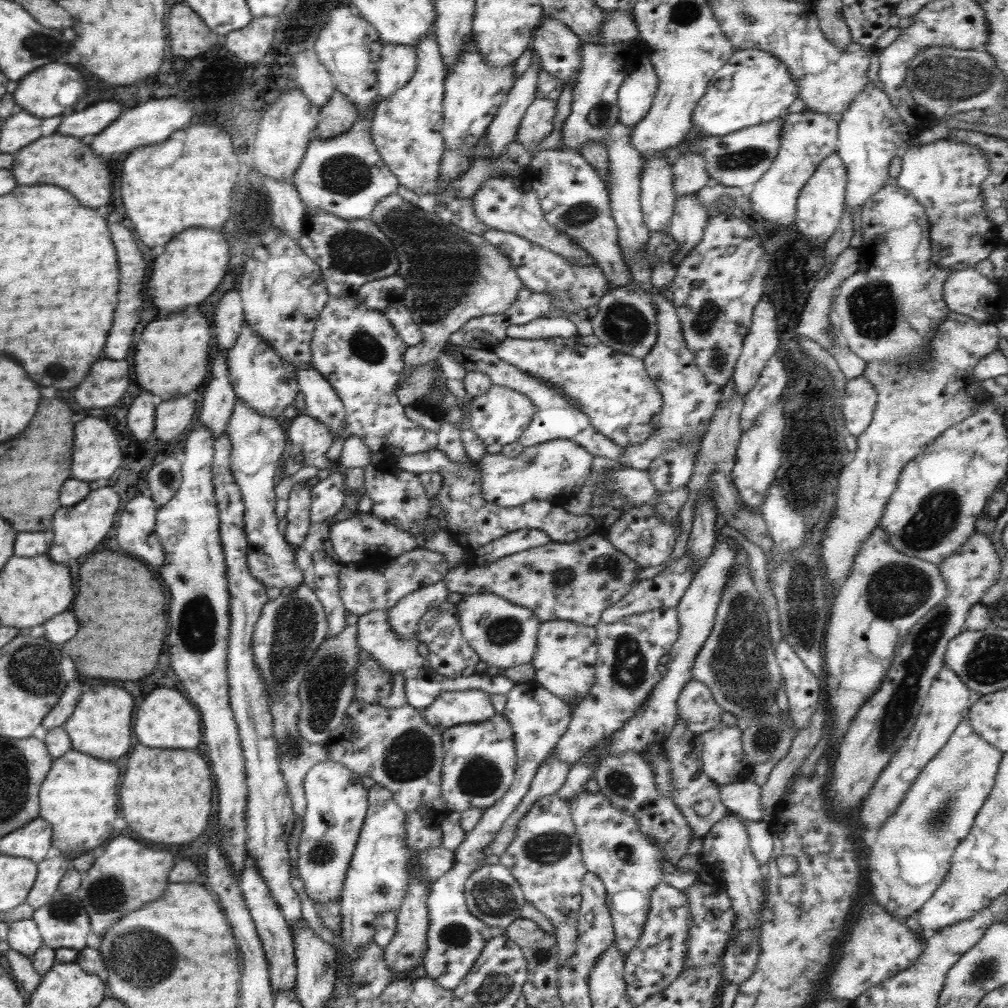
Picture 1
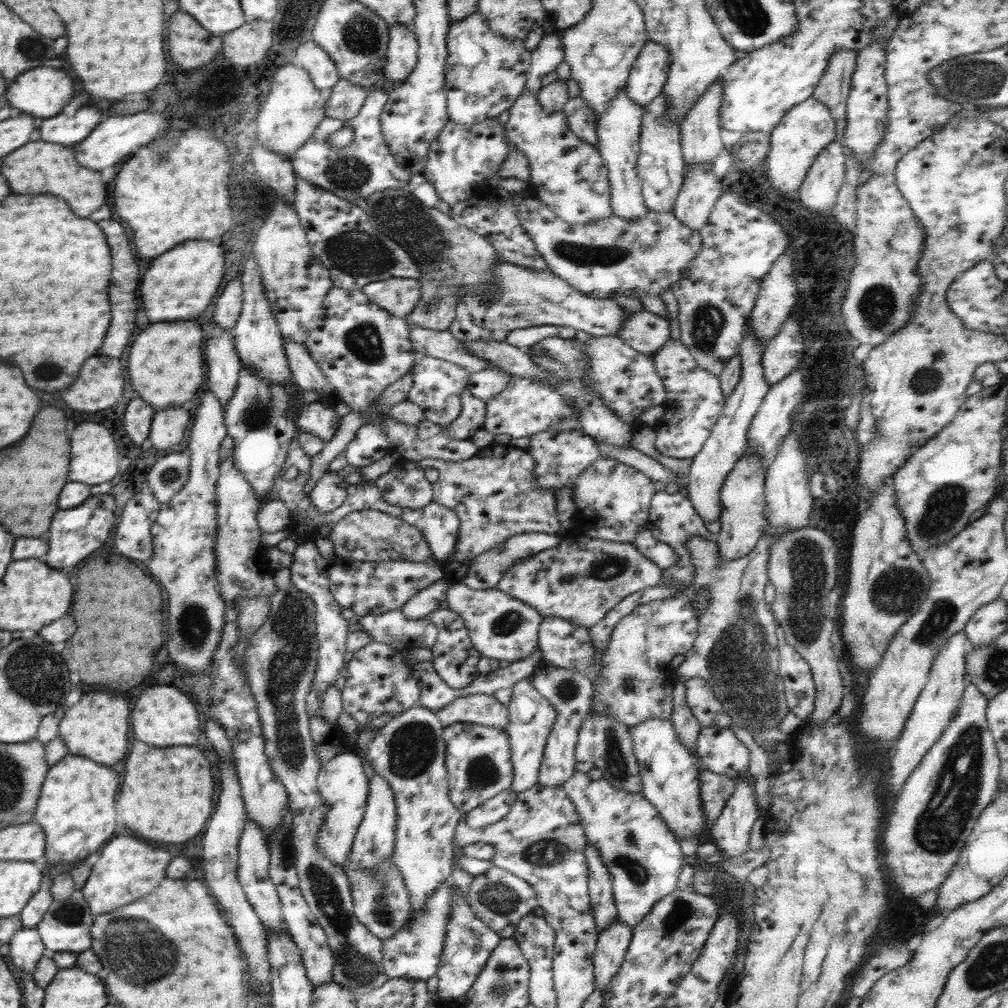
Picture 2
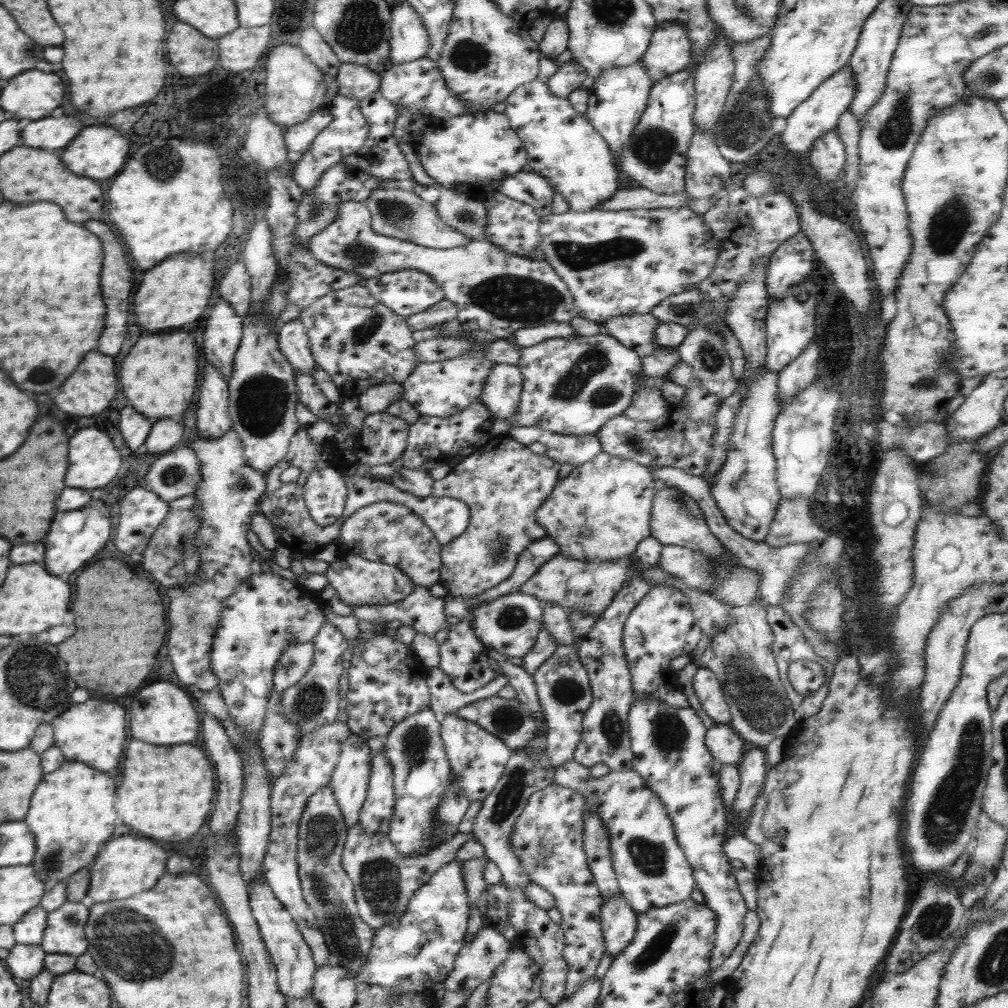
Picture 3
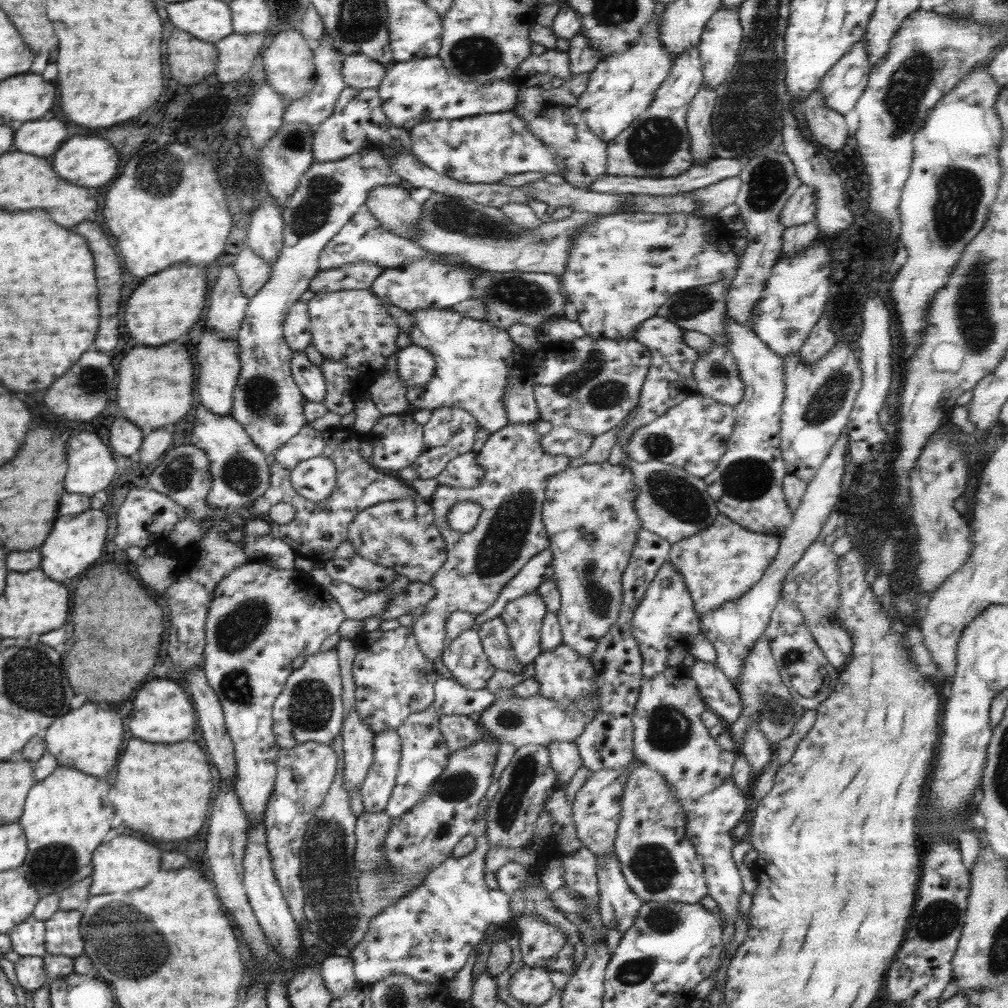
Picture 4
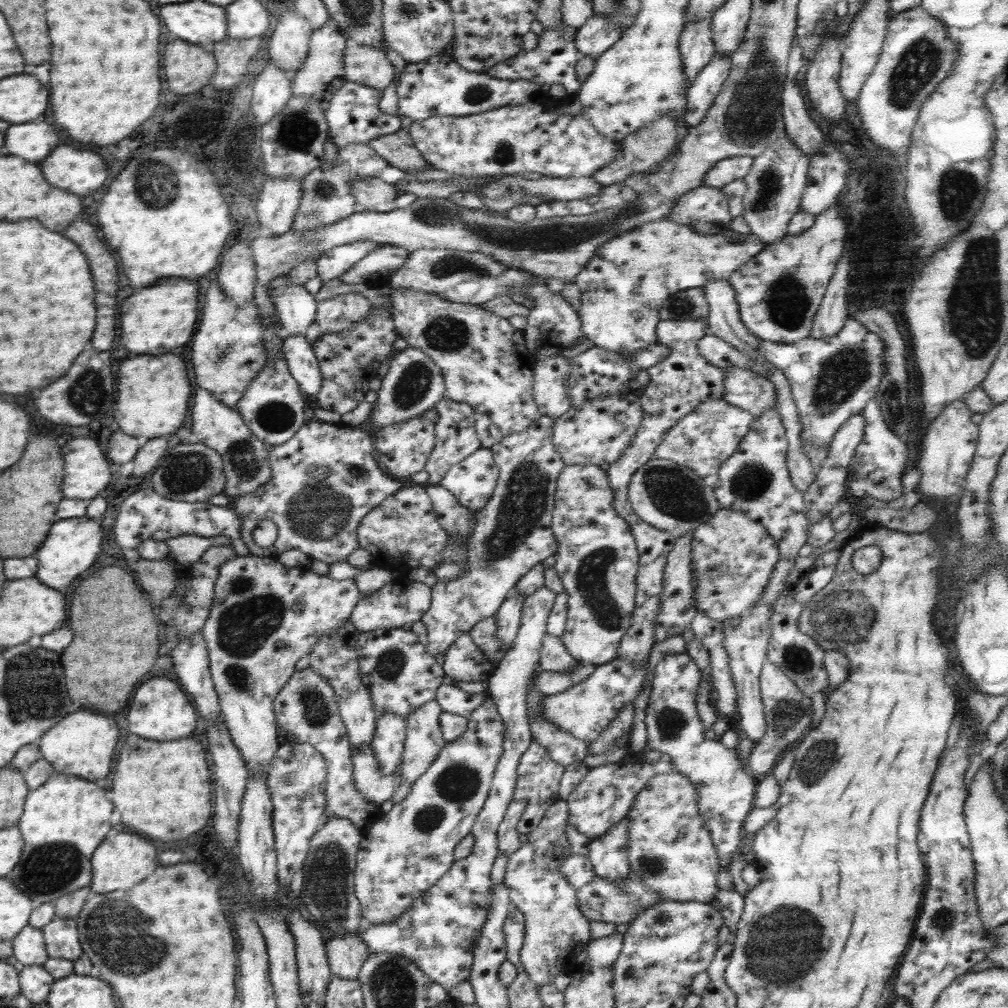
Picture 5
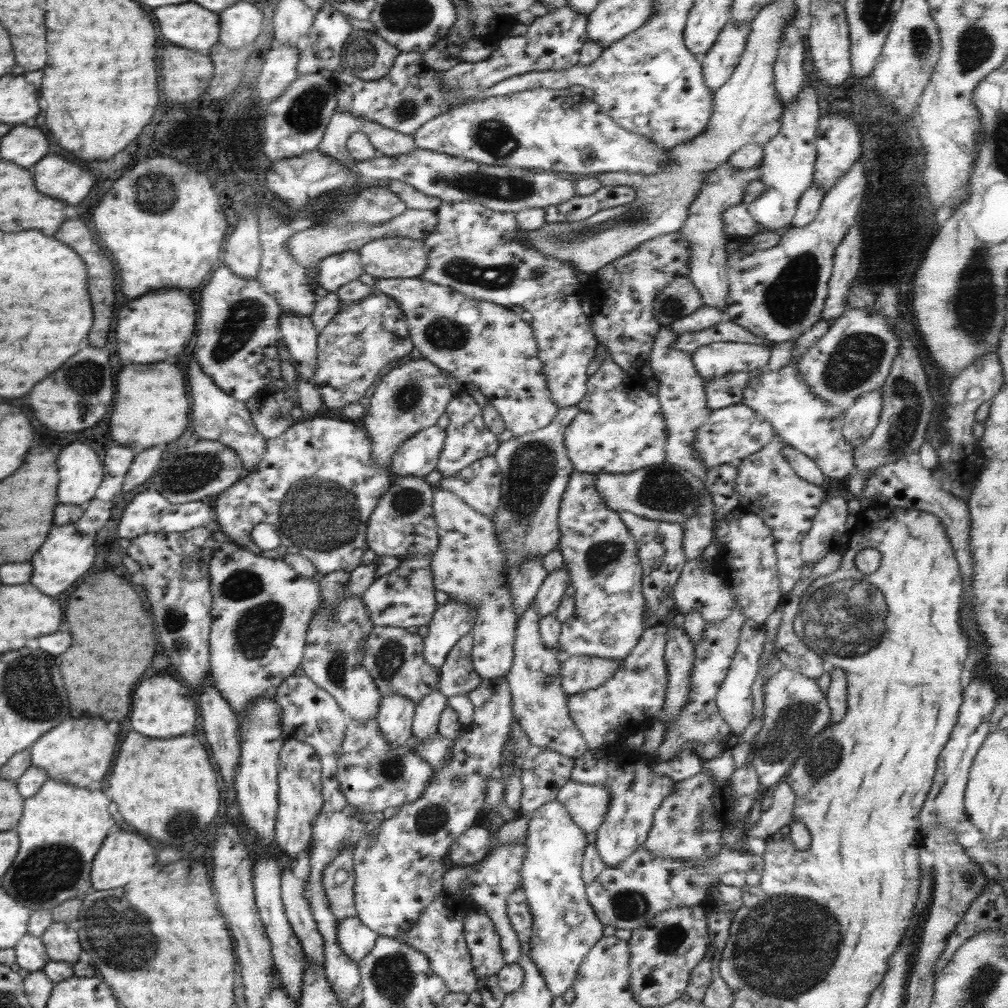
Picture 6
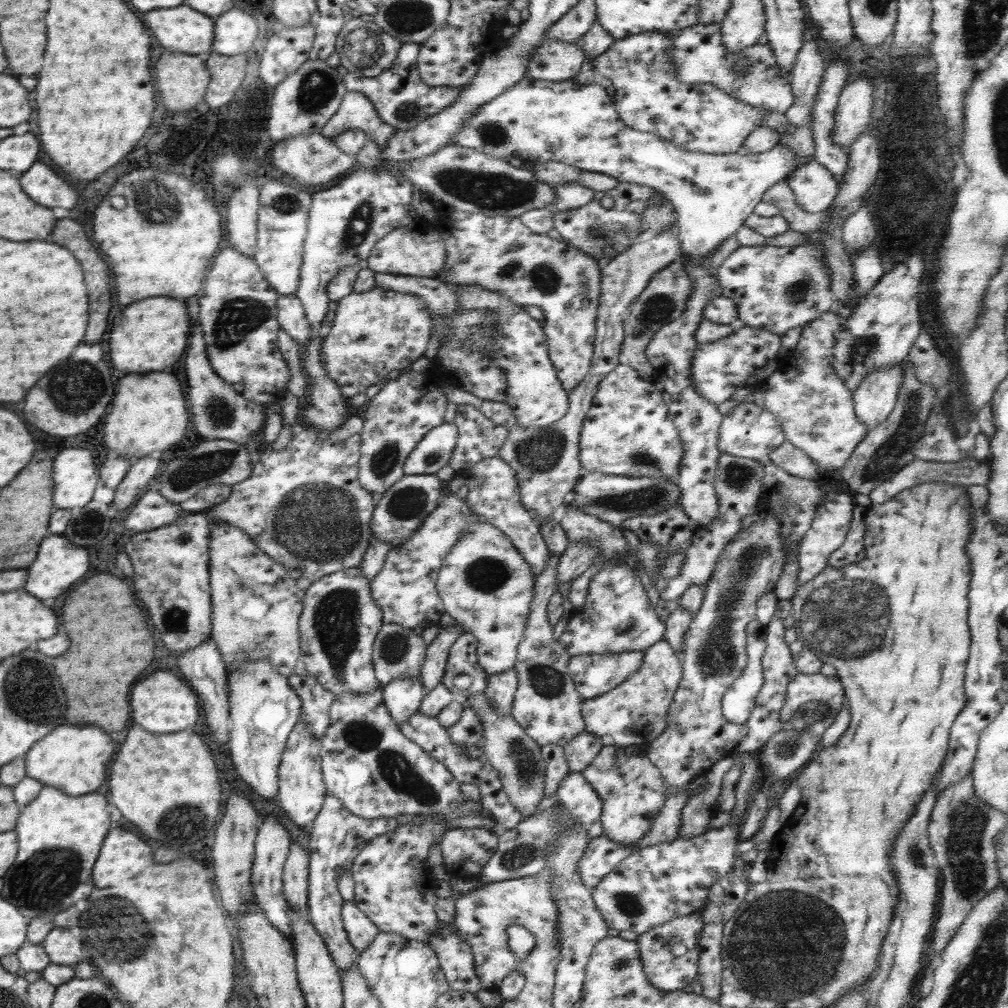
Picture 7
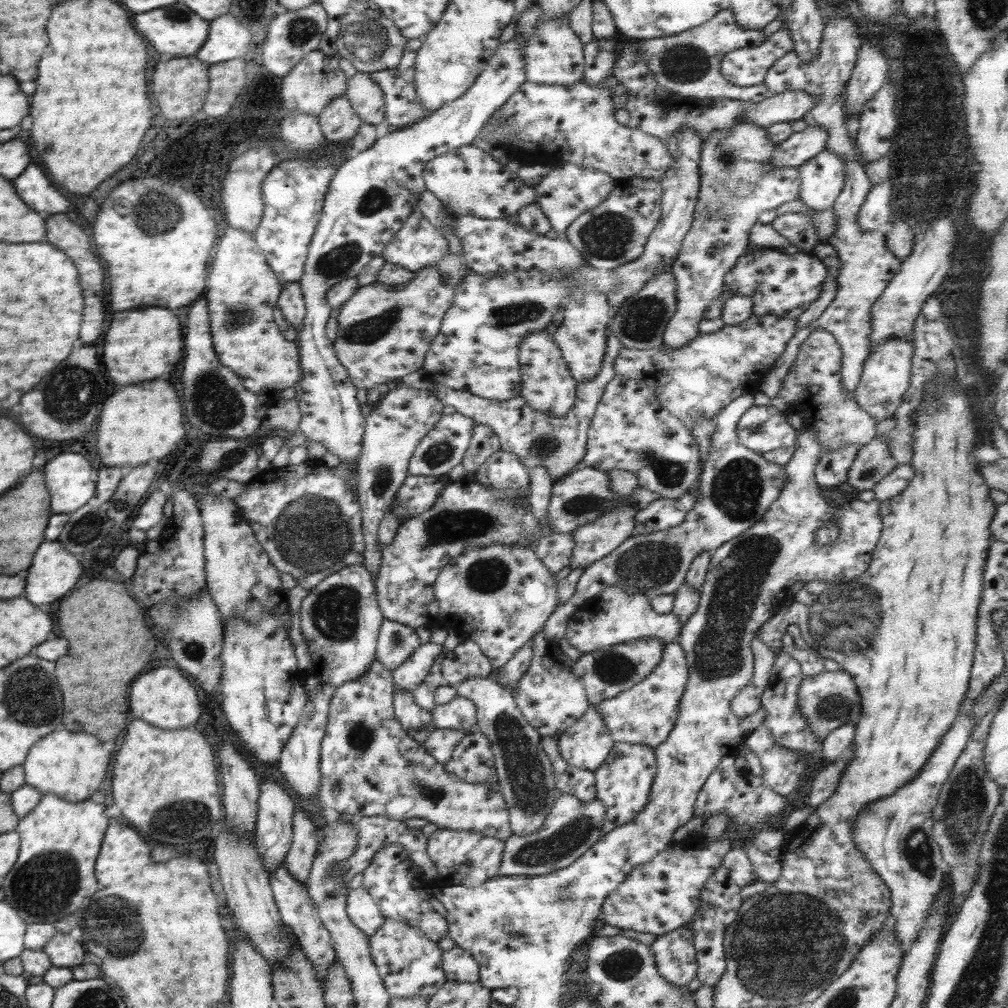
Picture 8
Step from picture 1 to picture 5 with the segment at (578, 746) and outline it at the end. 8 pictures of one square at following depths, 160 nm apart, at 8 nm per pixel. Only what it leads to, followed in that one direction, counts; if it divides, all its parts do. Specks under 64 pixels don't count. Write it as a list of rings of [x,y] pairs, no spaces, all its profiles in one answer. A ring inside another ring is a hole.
[[[693,530],[681,536],[675,542],[670,554],[668,554],[665,566],[663,589],[660,593],[660,608],[653,620],[655,642],[660,644],[675,634],[683,634],[684,628],[691,624],[697,615],[697,609],[692,606],[692,537]]]

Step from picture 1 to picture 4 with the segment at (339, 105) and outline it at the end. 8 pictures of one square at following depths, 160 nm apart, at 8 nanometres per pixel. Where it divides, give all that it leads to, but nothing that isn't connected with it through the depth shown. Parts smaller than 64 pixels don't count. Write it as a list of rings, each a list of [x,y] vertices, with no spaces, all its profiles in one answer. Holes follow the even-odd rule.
[[[358,53],[346,55],[341,73],[346,87],[357,90],[377,90],[386,74],[383,64]]]

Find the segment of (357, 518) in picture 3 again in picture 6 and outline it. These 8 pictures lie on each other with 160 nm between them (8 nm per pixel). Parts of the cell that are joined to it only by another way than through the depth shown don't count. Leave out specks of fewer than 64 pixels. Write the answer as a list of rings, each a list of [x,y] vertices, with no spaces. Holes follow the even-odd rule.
[[[400,476],[393,479],[390,488],[378,501],[370,515],[366,542],[378,558],[392,556],[400,560],[408,555],[434,555],[439,545],[438,527],[433,515],[433,496],[437,485],[429,484],[424,477]]]

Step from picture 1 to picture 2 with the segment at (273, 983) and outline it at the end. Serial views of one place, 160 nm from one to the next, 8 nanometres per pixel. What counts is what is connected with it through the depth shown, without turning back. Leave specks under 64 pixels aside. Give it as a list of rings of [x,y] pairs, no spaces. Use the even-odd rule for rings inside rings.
[[[247,818],[245,821],[238,850],[237,875],[248,903],[254,908],[256,915],[260,916],[260,921],[266,929],[284,931],[287,927],[284,920],[282,920],[280,900],[278,900],[275,884],[271,881],[271,876],[268,872],[271,845],[265,838],[265,834],[261,831],[261,828],[255,823],[255,820]]]

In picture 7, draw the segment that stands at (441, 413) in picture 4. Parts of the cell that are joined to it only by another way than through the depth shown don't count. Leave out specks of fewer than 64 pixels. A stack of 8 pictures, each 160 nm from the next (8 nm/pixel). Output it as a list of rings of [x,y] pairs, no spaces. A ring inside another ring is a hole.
[[[457,405],[454,425],[458,427],[458,442],[448,466],[463,471],[489,457],[497,457],[506,441],[508,430],[492,423],[477,408]]]

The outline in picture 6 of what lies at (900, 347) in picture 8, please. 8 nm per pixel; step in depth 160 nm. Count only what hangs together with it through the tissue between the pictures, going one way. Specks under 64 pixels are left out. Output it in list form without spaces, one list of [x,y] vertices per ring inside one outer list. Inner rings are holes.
[[[881,388],[867,392],[856,399],[843,421],[844,440],[856,448],[868,441],[882,414]]]

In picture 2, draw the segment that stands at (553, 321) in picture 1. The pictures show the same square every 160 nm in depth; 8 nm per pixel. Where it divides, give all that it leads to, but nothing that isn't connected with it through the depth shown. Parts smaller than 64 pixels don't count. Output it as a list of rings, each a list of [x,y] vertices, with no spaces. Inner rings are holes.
[[[543,324],[542,326],[529,326],[528,328],[516,328],[510,331],[506,337],[506,342],[512,346],[526,351],[534,347],[538,342],[548,337],[560,337],[562,339],[574,339],[576,335],[574,328],[570,326],[552,326],[552,324]]]

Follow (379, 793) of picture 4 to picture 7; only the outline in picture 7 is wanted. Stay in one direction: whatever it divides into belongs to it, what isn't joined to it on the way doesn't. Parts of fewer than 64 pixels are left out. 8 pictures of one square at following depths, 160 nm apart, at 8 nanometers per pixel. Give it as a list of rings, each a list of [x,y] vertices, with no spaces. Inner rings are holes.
[[[403,676],[391,680],[383,688],[384,704],[392,715],[394,722],[400,725],[412,716],[425,696],[424,685],[419,676]]]

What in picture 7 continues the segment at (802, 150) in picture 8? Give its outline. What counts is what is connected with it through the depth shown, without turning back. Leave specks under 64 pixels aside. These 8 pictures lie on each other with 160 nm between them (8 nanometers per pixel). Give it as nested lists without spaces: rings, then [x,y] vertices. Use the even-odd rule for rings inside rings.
[[[522,78],[516,86],[508,88],[502,95],[481,104],[471,114],[467,123],[454,133],[451,144],[475,148],[488,156],[507,160],[520,158],[526,163],[556,160],[588,172],[601,172],[613,176],[620,183],[632,183],[656,189],[666,198],[676,214],[674,235],[680,241],[681,256],[689,260],[701,260],[714,252],[729,236],[735,234],[748,216],[752,216],[756,204],[769,186],[786,180],[799,156],[777,144],[768,152],[748,154],[710,154],[687,151],[674,143],[649,132],[630,128],[619,117],[611,94],[605,83],[582,85],[572,80],[553,82]]]

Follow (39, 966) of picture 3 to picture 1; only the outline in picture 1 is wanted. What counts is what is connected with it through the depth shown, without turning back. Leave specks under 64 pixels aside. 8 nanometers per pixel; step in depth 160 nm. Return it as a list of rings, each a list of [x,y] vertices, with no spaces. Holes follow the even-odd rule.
[[[33,919],[18,920],[10,924],[7,940],[9,948],[31,958],[44,945],[36,922]]]

